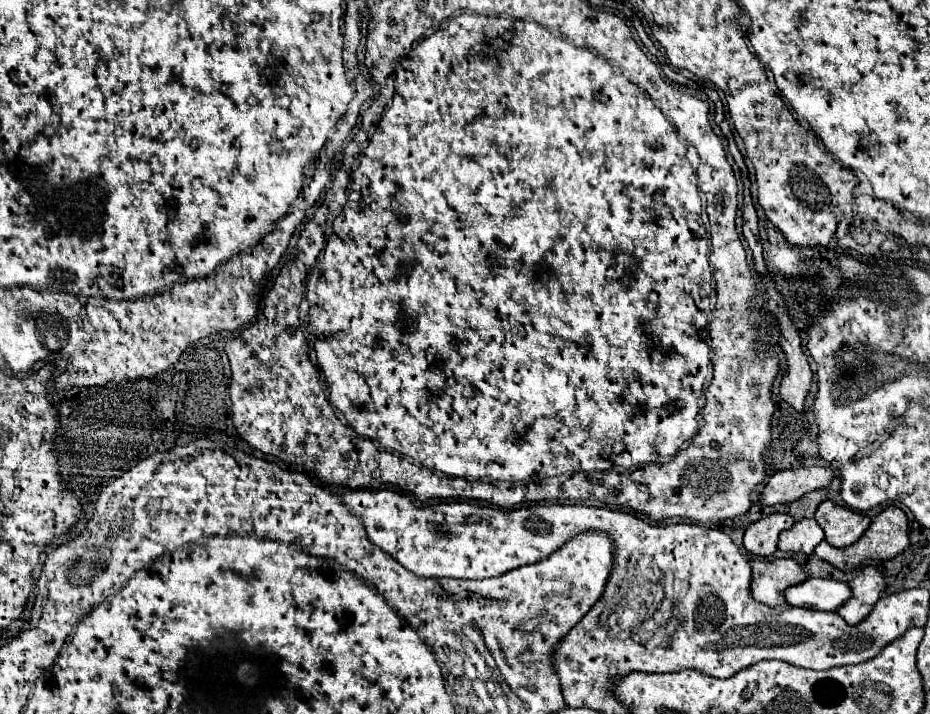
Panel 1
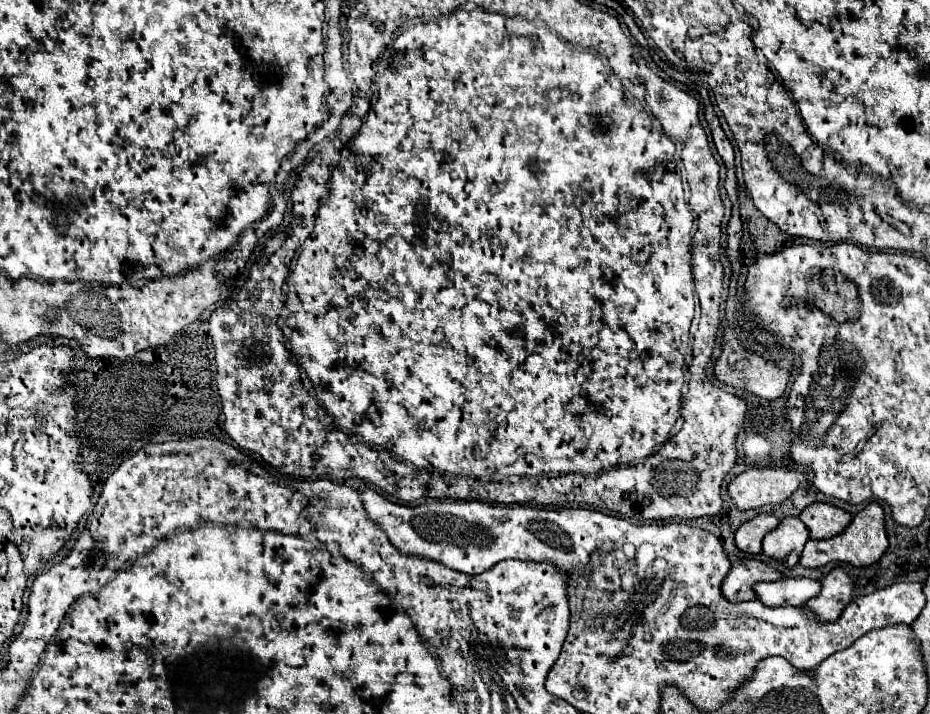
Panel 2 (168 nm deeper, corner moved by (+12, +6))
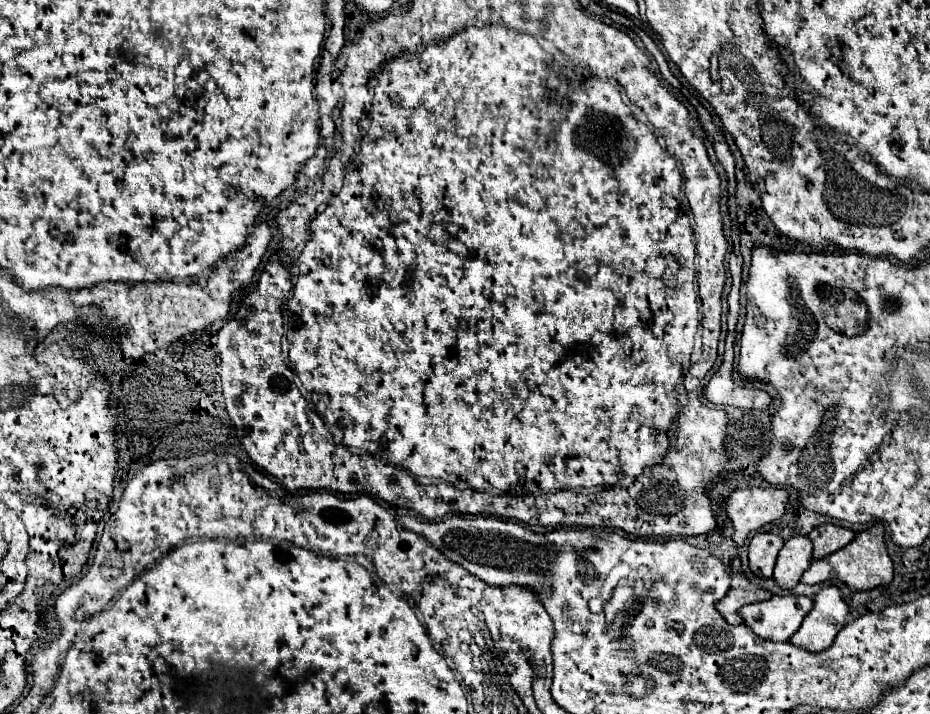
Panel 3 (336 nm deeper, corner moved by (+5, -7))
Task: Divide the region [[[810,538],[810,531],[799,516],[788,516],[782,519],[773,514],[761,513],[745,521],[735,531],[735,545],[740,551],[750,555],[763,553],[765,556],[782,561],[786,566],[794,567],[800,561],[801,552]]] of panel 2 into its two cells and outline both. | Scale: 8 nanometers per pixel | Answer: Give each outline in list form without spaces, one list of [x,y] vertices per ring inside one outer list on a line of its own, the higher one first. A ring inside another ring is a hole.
[[[761,513],[749,521],[745,521],[735,531],[735,545],[740,551],[750,555],[762,553],[762,542],[769,531],[776,529],[780,518],[773,514]]]
[[[799,516],[784,517],[777,528],[763,538],[762,553],[794,567],[800,561],[801,552],[809,538],[810,531]]]

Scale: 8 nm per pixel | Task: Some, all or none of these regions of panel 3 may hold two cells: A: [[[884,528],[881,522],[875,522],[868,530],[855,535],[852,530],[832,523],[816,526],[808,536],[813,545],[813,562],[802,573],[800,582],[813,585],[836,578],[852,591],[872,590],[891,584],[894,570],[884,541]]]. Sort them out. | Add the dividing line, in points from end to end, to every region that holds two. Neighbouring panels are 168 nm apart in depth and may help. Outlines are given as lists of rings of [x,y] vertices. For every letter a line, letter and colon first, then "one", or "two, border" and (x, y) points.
A: two, border (855, 535), (839, 549), (813, 560)

